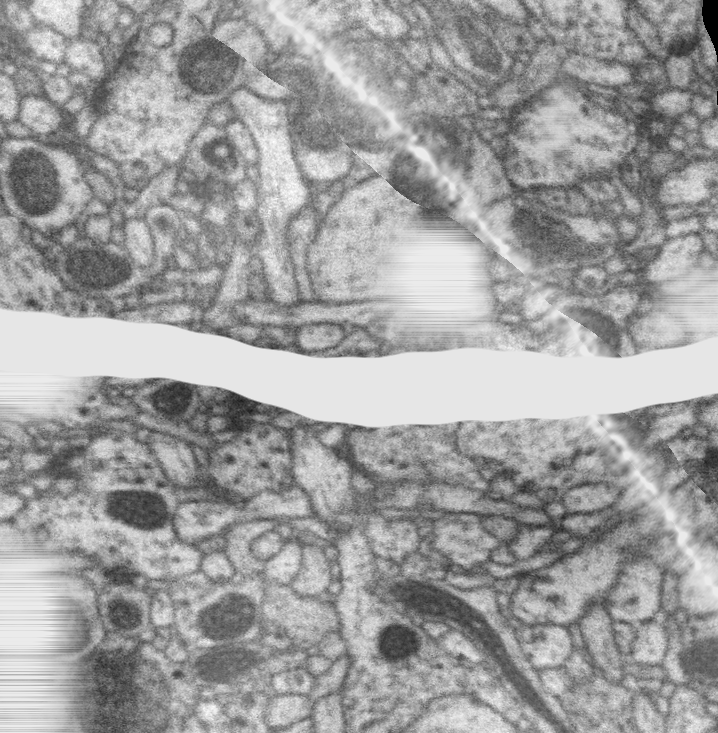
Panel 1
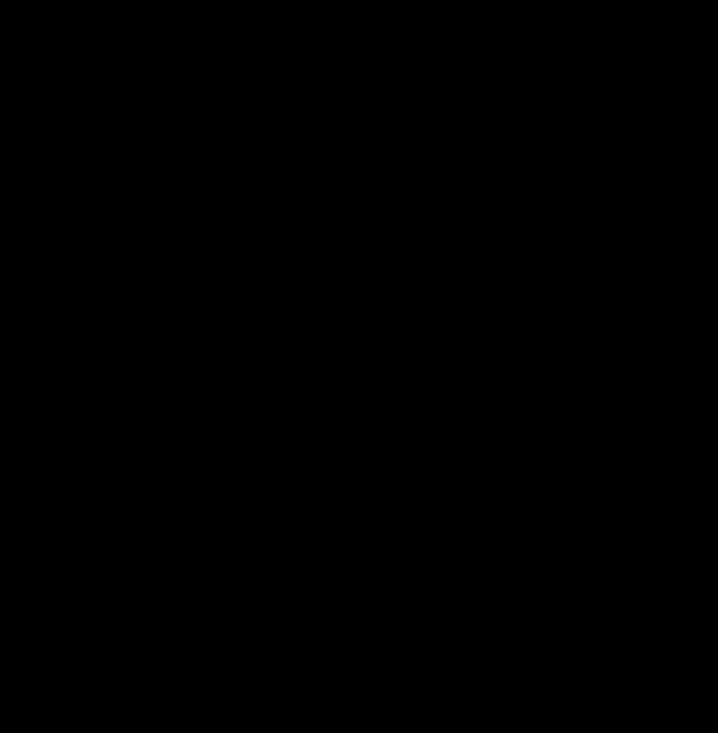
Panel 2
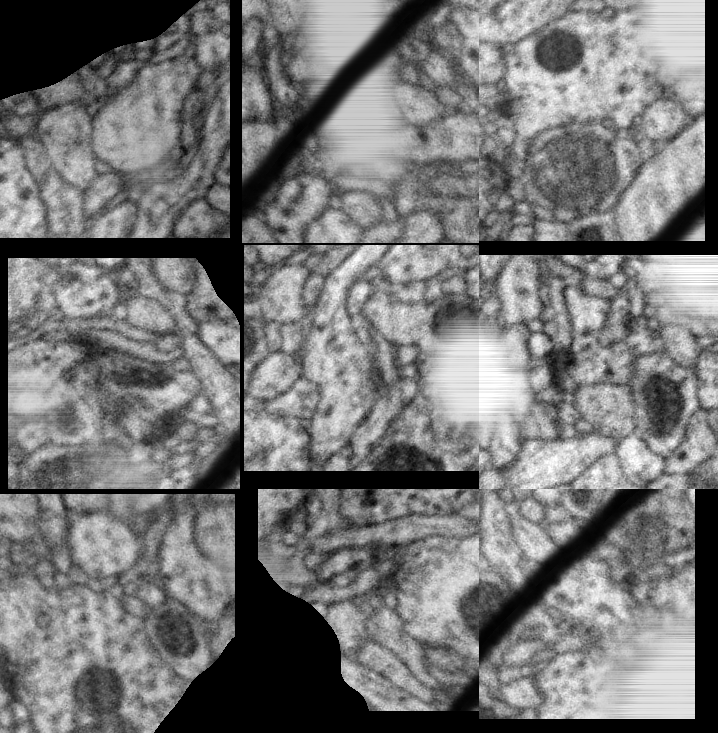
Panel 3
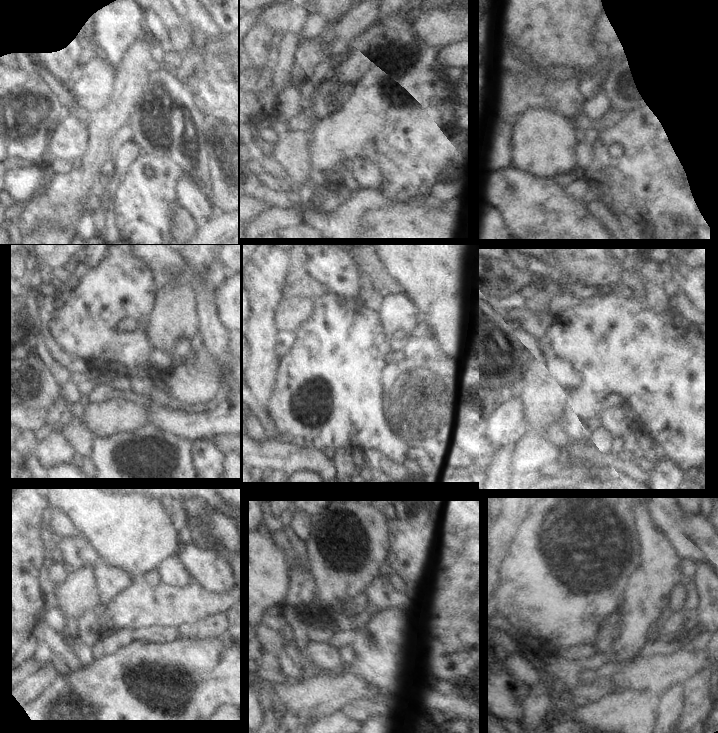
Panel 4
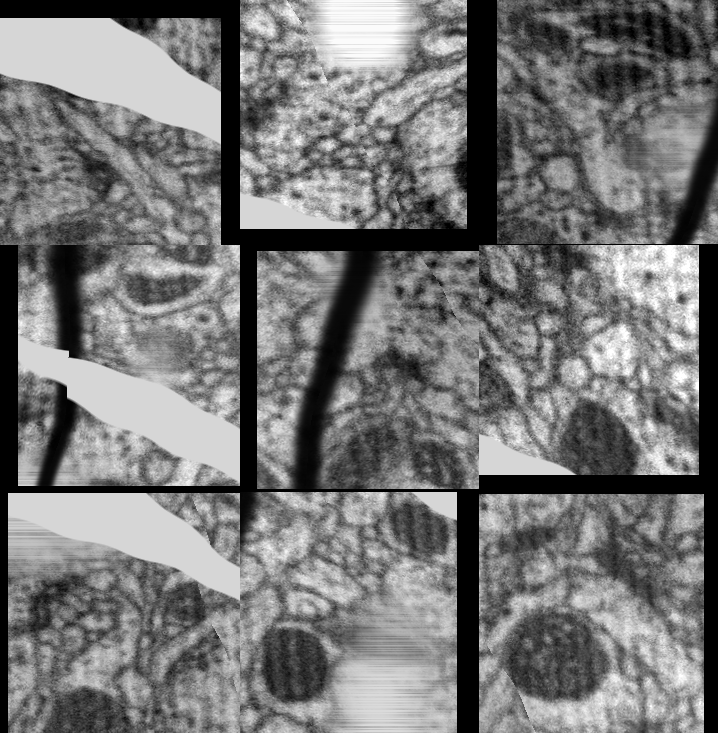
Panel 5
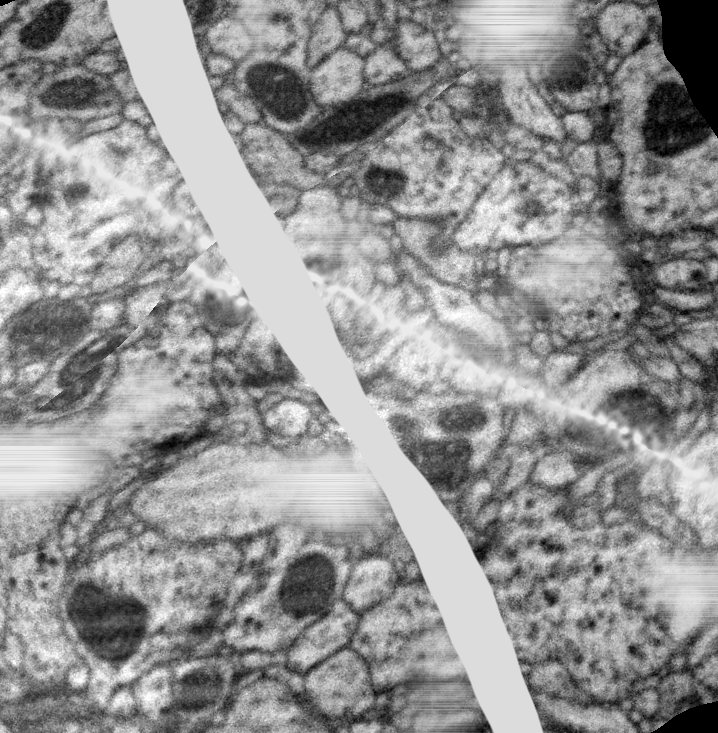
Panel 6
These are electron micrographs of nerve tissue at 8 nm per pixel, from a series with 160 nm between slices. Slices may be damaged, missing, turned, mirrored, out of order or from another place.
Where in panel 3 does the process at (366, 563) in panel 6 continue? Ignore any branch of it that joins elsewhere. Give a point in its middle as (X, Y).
(7, 501)

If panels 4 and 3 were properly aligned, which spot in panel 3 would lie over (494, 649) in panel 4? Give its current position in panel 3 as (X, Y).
(393, 548)

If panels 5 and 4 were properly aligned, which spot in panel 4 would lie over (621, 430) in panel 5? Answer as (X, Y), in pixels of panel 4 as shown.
(416, 68)

